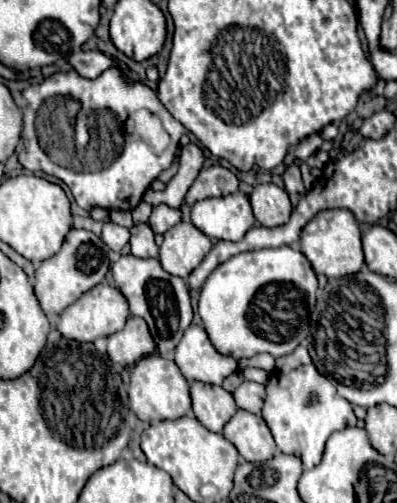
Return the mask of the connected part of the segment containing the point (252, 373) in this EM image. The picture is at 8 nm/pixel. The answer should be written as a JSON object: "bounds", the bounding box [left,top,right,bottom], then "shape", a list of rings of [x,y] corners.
{"bounds":[243,368,269,384],"shape":[[[245,368],[243,374],[245,374],[247,380],[259,382],[259,384],[267,384],[267,380],[269,380],[269,372],[261,370],[261,368]]]}

